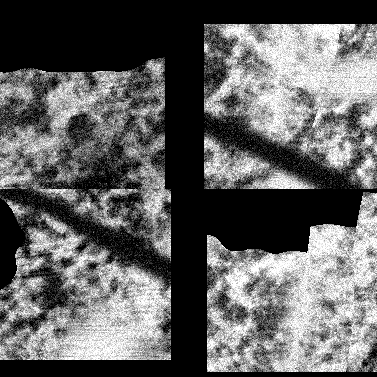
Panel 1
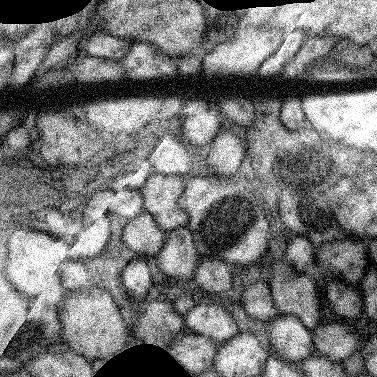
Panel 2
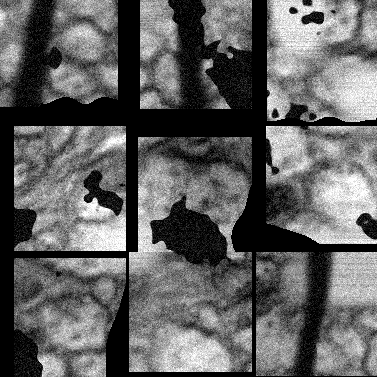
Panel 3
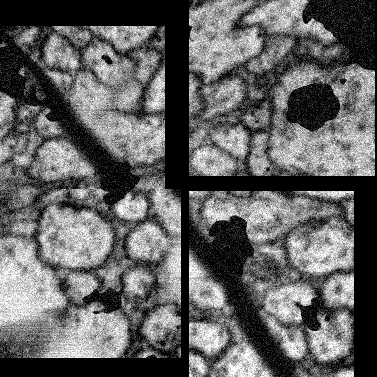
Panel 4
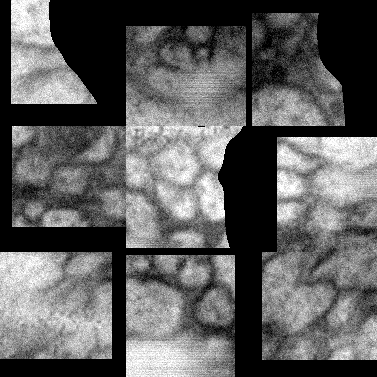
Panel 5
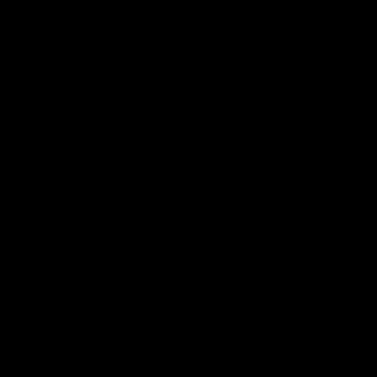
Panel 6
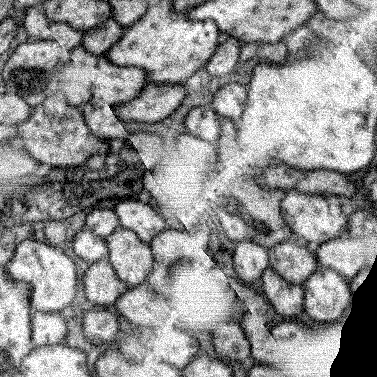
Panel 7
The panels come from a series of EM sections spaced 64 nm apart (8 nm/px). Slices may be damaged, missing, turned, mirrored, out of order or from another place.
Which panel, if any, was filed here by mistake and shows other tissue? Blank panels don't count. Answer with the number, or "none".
1

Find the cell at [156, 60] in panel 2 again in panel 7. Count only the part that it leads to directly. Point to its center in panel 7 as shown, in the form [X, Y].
[69, 3]

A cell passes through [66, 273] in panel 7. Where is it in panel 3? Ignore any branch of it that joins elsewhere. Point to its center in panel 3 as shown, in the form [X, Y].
[187, 358]

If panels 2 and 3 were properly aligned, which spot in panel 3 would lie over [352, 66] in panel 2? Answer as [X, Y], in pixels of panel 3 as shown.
[189, 155]

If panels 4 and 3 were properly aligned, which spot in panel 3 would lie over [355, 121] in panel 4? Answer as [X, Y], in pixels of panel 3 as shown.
[217, 216]

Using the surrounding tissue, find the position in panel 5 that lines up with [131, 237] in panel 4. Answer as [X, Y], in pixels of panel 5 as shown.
[196, 305]

